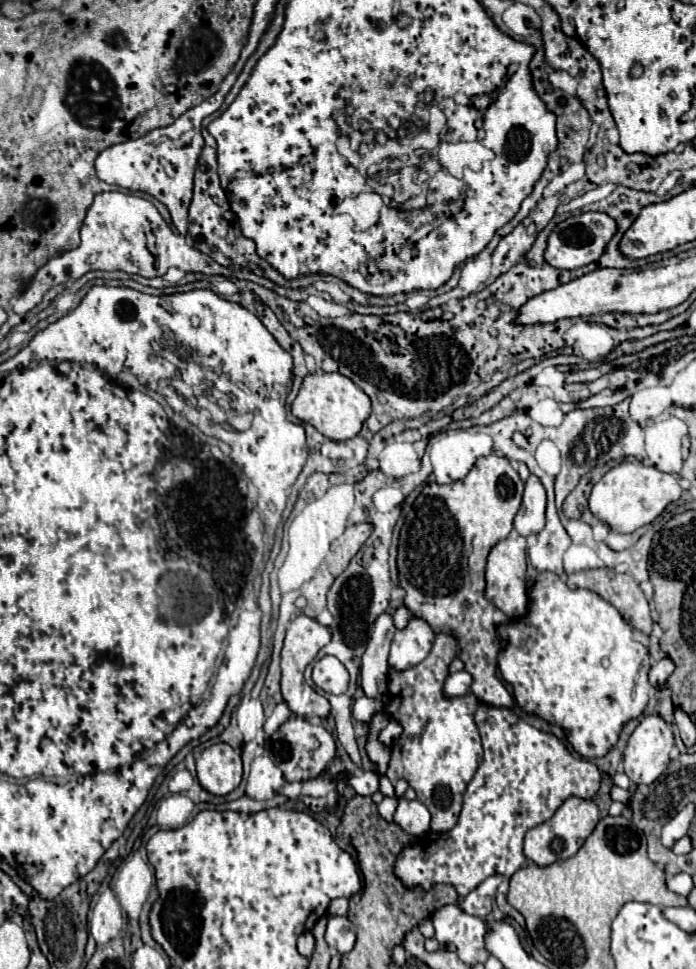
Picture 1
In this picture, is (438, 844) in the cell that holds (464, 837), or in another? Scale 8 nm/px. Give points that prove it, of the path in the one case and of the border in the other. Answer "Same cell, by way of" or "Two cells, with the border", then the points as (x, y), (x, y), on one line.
Same cell, by way of (453, 847)

